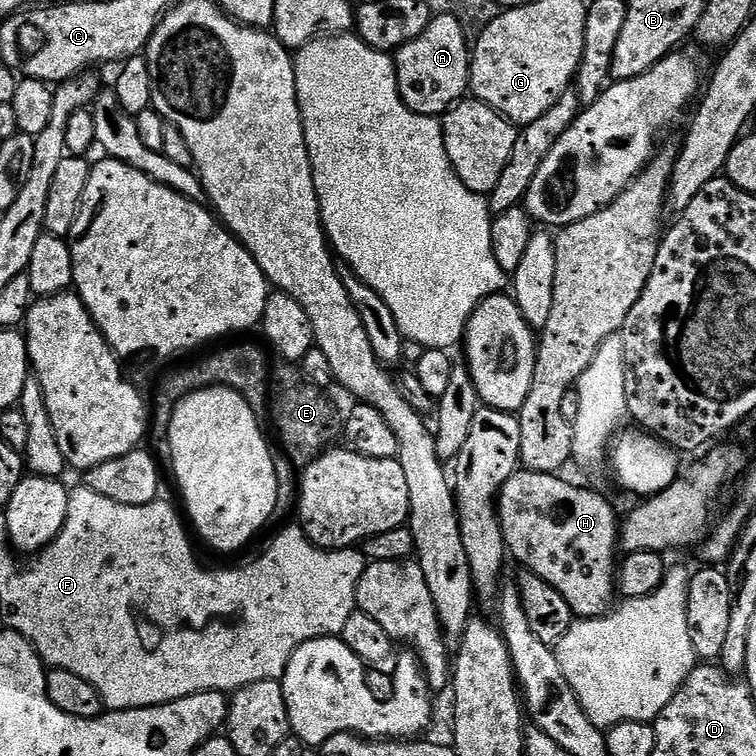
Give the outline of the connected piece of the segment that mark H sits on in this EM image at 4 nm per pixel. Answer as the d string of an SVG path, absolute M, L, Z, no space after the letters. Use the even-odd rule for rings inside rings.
M518 470L515 474L512 475L510 479L507 480L507 482L504 483L502 486L502 490L500 491L499 497L498 497L498 511L500 513L500 528L504 531L504 543L506 545L507 551L510 553L511 559L512 556L514 559L517 560L518 563L524 564L520 565L523 566L527 571L533 572L534 574L538 574L538 578L542 578L546 582L550 582L550 586L554 586L554 590L558 590L558 594L562 594L562 598L566 598L566 602L570 606L570 610L572 611L573 617L576 618L591 618L594 616L603 616L605 613L609 611L613 607L612 604L612 592L614 596L614 577L617 575L618 572L618 555L616 556L616 548L618 552L618 541L620 538L620 529L621 525L618 523L618 516L616 520L616 512L614 509L612 509L612 504L610 501L607 500L604 496L599 496L596 492L591 492L588 488L579 488L576 484L571 484L568 480L563 480L563 475L560 474L553 474L551 472L529 472L527 470Z

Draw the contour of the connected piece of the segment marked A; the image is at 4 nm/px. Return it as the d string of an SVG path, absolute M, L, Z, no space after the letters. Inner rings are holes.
M451 14L433 15L430 26L406 46L396 49L396 77L402 102L414 114L443 117L449 108L460 103L470 92L470 42Z

